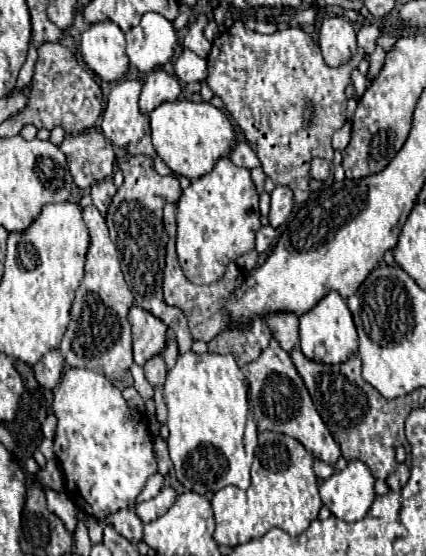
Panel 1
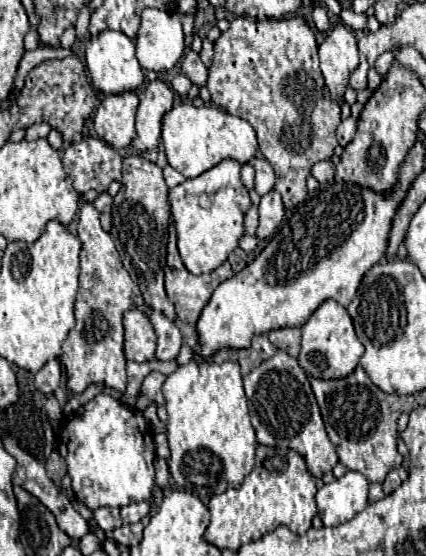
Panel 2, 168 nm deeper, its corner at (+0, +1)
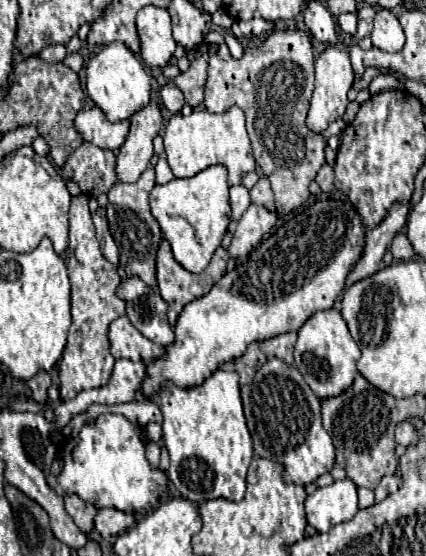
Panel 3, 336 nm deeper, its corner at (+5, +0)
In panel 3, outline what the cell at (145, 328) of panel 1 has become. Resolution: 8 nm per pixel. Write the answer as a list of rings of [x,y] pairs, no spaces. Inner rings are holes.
[[[124,315],[110,323],[108,339],[110,339],[110,353],[114,355],[114,359],[152,361],[164,353],[164,349],[146,339]]]

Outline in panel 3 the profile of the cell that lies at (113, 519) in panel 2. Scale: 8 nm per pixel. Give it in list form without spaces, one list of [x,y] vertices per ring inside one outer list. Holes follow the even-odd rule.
[[[66,495],[64,503],[66,503],[68,515],[74,519],[78,529],[84,531],[84,533],[92,533],[94,531],[94,517],[96,517],[98,509],[94,505],[80,501],[80,497],[68,497]]]

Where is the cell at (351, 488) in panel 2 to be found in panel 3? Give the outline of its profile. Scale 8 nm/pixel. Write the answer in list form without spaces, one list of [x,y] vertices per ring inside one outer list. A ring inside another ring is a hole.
[[[350,479],[334,481],[328,487],[318,487],[306,499],[306,519],[320,533],[326,533],[334,525],[352,519],[356,513],[358,491]]]

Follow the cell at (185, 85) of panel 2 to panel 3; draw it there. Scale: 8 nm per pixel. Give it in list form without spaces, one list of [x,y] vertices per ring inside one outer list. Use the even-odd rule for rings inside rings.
[[[164,85],[162,91],[160,91],[160,99],[164,103],[164,107],[170,111],[170,113],[180,113],[180,109],[184,107],[184,95],[178,87],[174,85]]]

